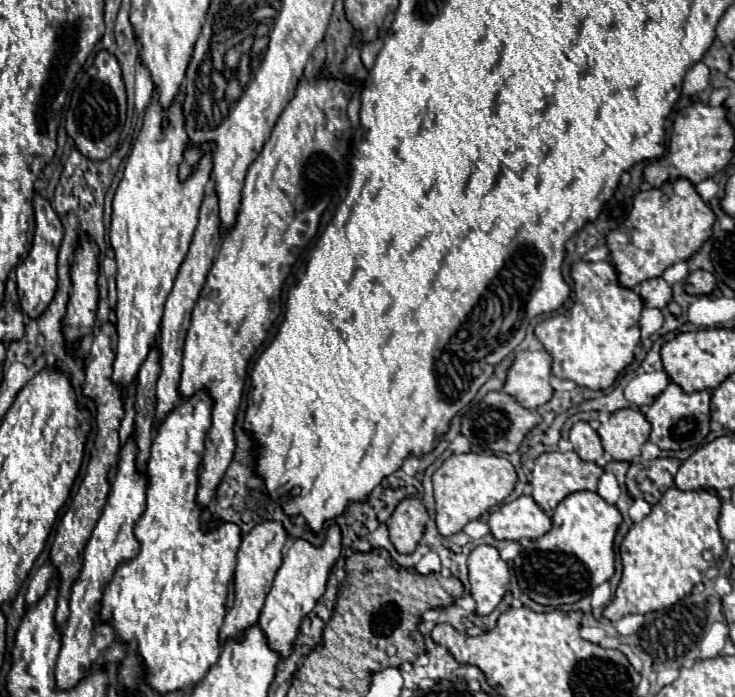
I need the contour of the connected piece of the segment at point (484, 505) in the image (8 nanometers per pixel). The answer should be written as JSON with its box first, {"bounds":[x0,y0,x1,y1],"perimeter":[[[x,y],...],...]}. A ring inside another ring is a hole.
{"bounds":[434,454,518,536],"perimeter":[[[454,454],[434,472],[434,498],[436,498],[436,524],[442,536],[462,532],[462,528],[478,520],[492,506],[508,498],[518,482],[518,474],[510,460],[494,454]]]}

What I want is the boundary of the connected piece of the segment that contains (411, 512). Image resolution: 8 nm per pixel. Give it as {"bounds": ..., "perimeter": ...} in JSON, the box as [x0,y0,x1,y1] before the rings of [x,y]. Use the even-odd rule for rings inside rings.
{"bounds":[388,498,428,554],"perimeter":[[[404,498],[388,520],[390,540],[400,554],[412,554],[424,534],[428,512],[418,498]]]}

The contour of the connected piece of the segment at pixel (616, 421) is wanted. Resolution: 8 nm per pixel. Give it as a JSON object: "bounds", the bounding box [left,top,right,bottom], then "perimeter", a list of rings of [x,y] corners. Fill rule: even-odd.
{"bounds":[598,408,650,462],"perimeter":[[[622,408],[616,410],[608,422],[600,424],[598,436],[604,452],[614,460],[634,462],[640,458],[640,448],[650,438],[650,422],[640,410]]]}

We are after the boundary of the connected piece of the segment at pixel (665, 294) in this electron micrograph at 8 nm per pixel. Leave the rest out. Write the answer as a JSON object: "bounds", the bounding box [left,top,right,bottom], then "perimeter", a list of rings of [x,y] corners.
{"bounds":[640,278,672,308],"perimeter":[[[650,278],[640,284],[640,296],[648,308],[664,308],[672,300],[672,286],[662,278]]]}

